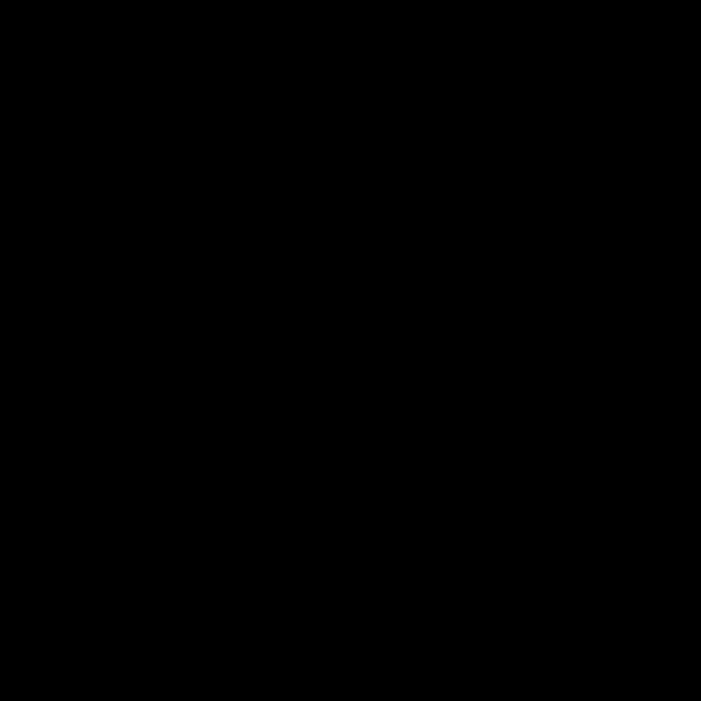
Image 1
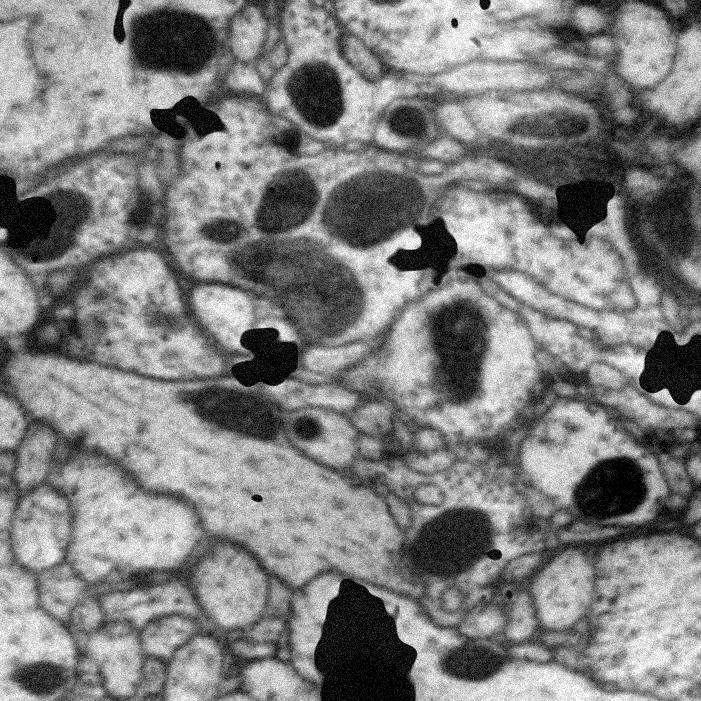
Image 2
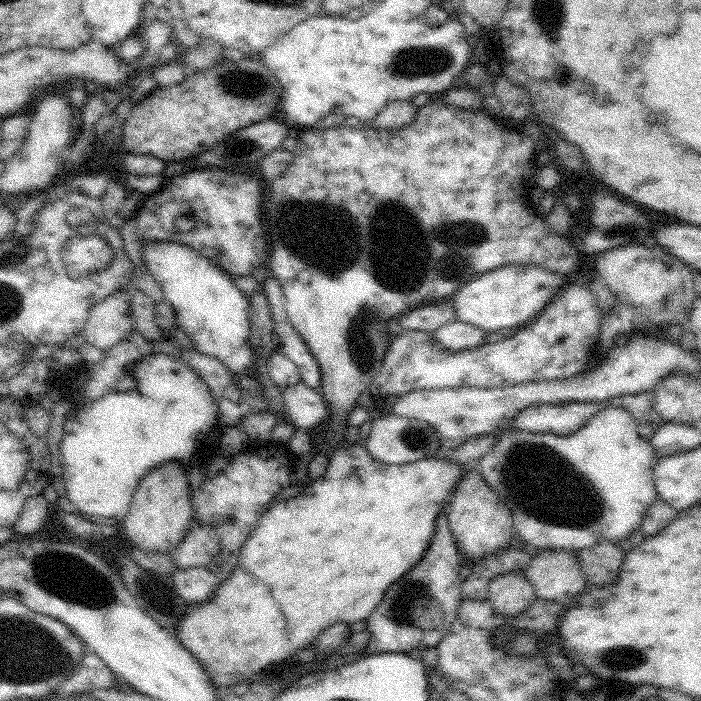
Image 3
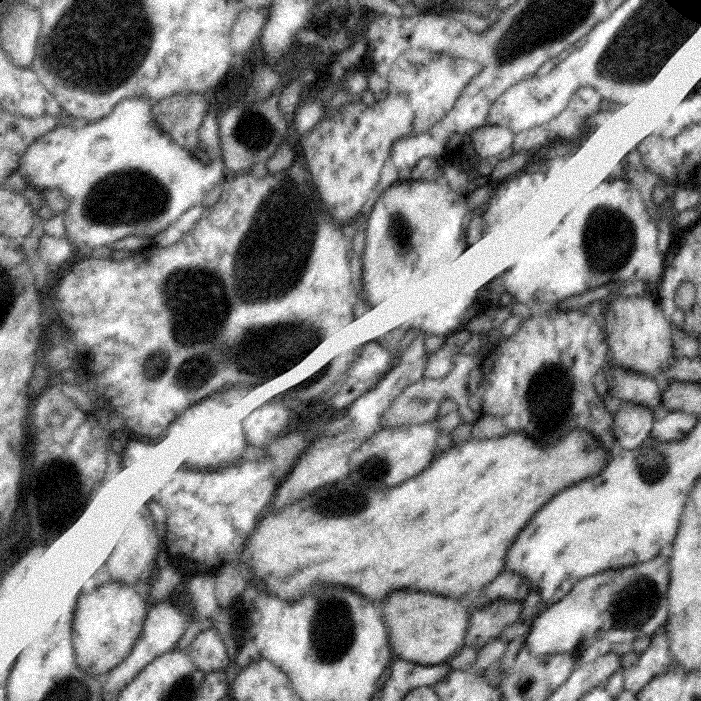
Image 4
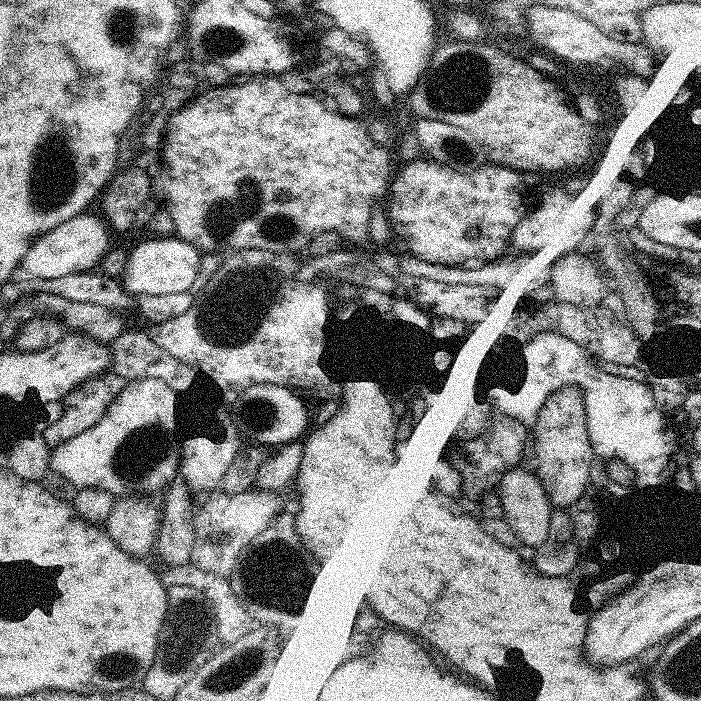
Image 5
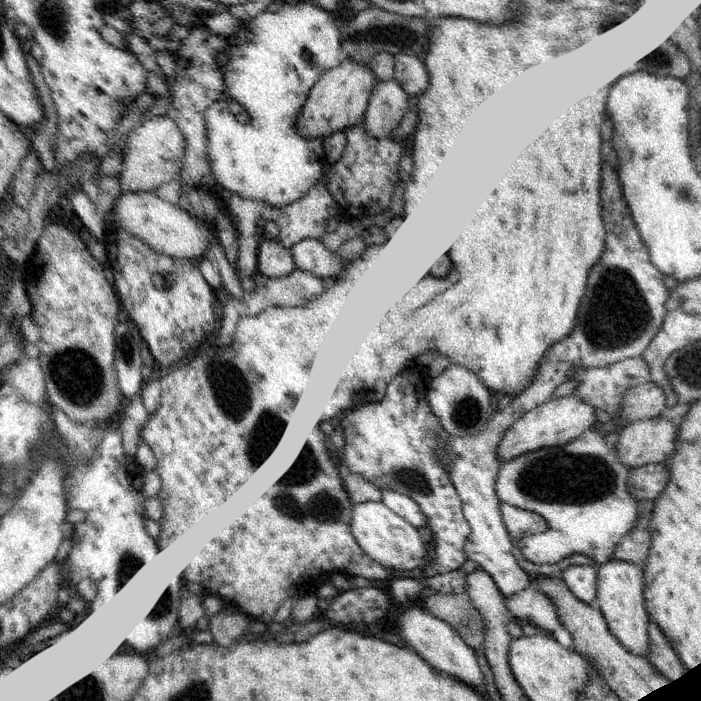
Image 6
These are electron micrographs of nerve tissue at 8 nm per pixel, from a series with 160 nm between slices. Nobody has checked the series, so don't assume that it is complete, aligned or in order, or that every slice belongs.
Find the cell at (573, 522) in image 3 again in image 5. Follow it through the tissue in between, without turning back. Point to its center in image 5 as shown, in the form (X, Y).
(135, 450)

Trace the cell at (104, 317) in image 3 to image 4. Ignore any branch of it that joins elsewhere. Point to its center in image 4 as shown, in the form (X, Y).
(489, 140)

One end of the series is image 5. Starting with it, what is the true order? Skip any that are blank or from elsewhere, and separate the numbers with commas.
5, 6, 3, 4, 2

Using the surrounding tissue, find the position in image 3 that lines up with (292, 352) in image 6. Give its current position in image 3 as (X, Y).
(334, 324)

